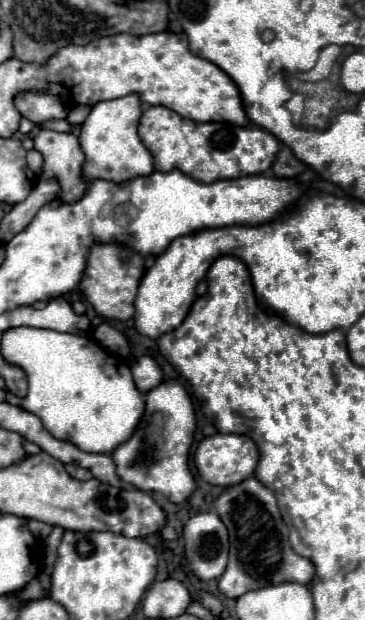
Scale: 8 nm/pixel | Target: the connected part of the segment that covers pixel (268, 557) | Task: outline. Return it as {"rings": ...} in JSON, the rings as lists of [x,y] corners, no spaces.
{"rings":[[[255,477],[237,483],[235,487],[227,487],[219,499],[215,501],[215,511],[223,519],[229,529],[229,563],[225,573],[219,577],[217,587],[219,591],[229,597],[237,599],[251,589],[261,589],[279,583],[311,583],[315,575],[315,567],[309,559],[295,555],[289,545],[289,529],[281,519],[277,499],[271,489],[261,485]]]}

